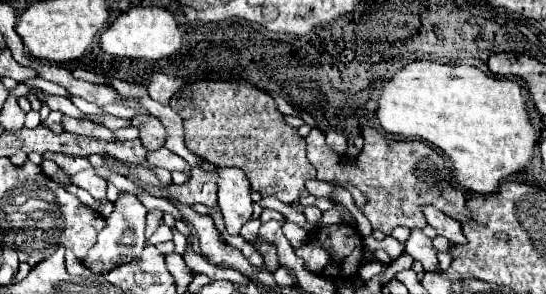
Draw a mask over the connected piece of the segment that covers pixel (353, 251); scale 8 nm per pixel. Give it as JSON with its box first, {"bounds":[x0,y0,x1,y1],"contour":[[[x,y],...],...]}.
{"bounds":[295,224,363,278],"contour":[[[337,224],[311,234],[311,240],[295,252],[299,258],[305,260],[307,270],[311,270],[313,274],[321,274],[325,278],[353,278],[359,272],[359,262],[363,258],[363,240],[355,228]]]}

